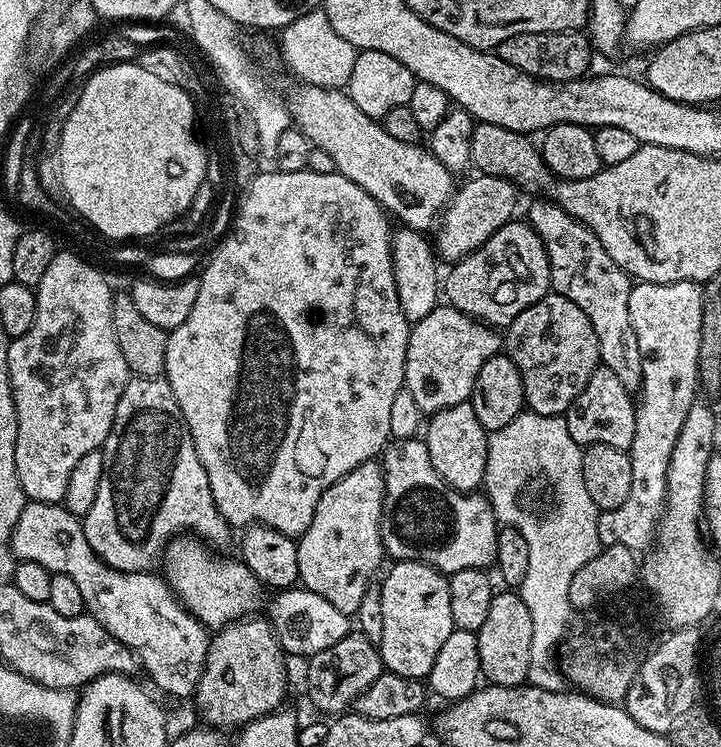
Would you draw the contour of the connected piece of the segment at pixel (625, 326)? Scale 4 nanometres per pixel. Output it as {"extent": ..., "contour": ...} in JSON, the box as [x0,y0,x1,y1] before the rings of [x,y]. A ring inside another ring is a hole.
{"extent":[526,199,642,393],"contour":[[[547,199],[533,200],[536,201],[529,206],[526,220],[544,242],[544,249],[552,267],[552,288],[555,295],[570,298],[572,303],[580,307],[580,312],[586,314],[590,326],[594,326],[599,363],[614,370],[614,374],[621,380],[622,386],[626,386],[628,392],[639,393],[642,386],[642,354],[638,354],[638,334],[634,334],[634,326],[630,322],[630,290],[633,281],[628,273],[620,269],[618,262],[610,258],[606,246],[602,246],[599,238],[581,220],[575,220],[566,210]]]}

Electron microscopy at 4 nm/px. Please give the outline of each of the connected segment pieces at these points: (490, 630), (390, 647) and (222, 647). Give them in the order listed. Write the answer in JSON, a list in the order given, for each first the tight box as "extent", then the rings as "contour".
[{"extent":[478,590,530,688],"contour":[[[512,590],[497,591],[490,602],[490,611],[486,613],[486,622],[482,622],[478,638],[478,658],[480,659],[480,675],[489,685],[498,688],[519,688],[527,681],[530,666],[530,610],[526,610],[526,602],[522,602],[519,594]]]},{"extent":[378,560,454,681],"contour":[[[398,560],[391,566],[378,584],[382,598],[380,657],[387,671],[423,681],[434,666],[434,658],[438,658],[438,650],[442,650],[454,630],[448,576],[417,560]]]},{"extent":[194,618,288,730],"contour":[[[245,618],[219,629],[211,637],[194,703],[205,725],[213,730],[235,729],[269,716],[281,707],[288,692],[286,653],[267,619]]]}]

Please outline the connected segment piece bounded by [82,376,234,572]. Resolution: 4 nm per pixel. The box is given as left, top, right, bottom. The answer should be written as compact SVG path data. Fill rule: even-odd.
M129 379L102 451L102 482L98 482L94 506L90 506L82 523L94 554L114 570L153 571L170 541L181 534L195 534L212 546L224 544L234 535L214 502L206 466L194 450L190 430L167 379Z

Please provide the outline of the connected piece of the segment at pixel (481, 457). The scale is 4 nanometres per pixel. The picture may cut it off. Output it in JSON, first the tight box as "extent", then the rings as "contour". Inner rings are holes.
{"extent":[422,403,488,494],"contour":[[[471,403],[458,406],[446,406],[446,410],[438,410],[427,417],[428,433],[422,436],[428,448],[430,462],[438,474],[452,488],[469,494],[475,493],[483,485],[486,474],[486,454],[488,453],[487,432],[478,422],[478,414],[474,414]]]}

